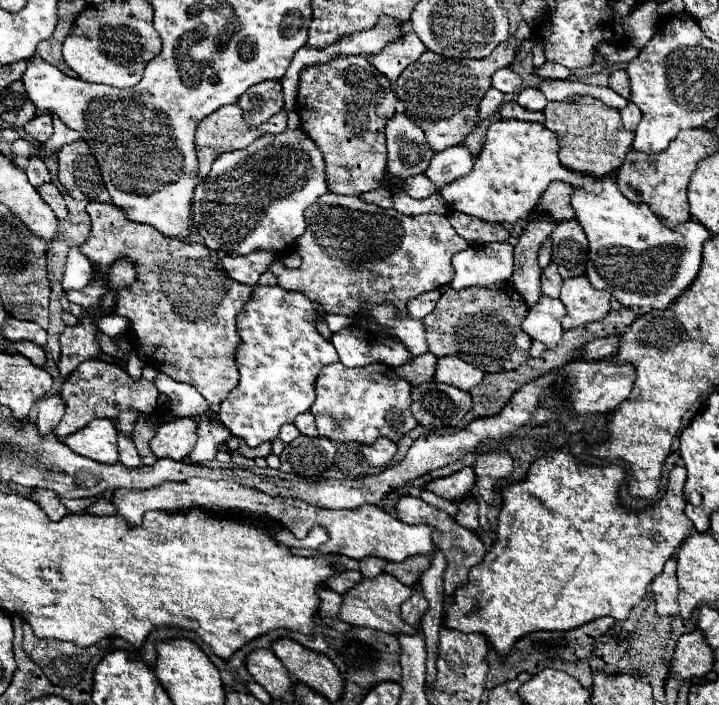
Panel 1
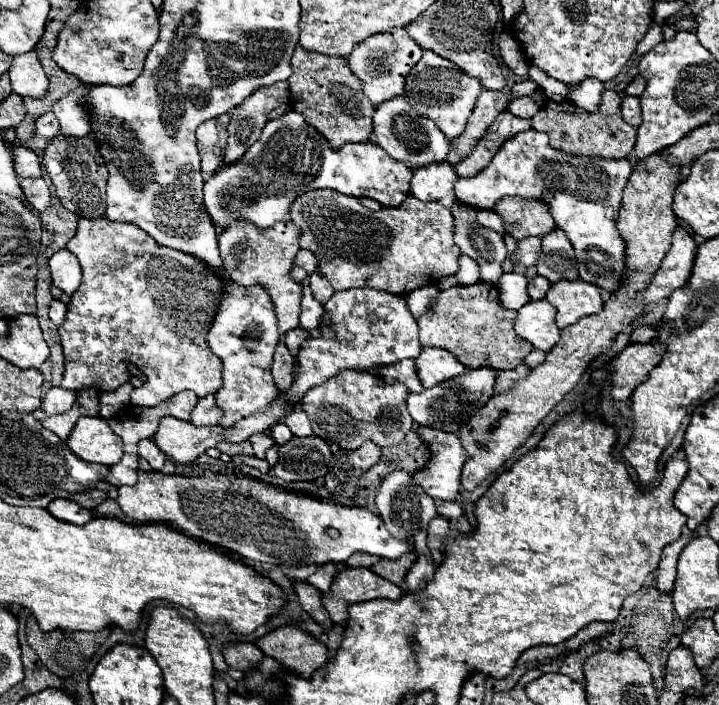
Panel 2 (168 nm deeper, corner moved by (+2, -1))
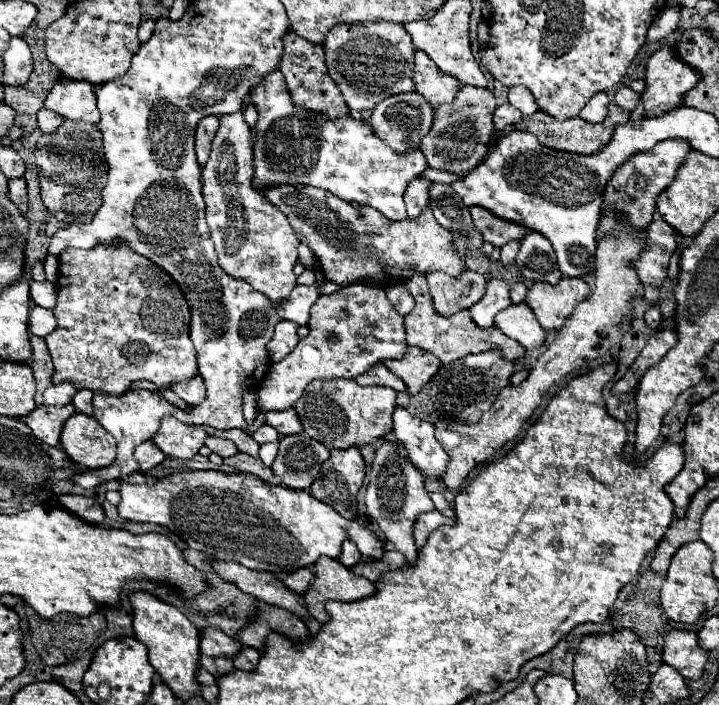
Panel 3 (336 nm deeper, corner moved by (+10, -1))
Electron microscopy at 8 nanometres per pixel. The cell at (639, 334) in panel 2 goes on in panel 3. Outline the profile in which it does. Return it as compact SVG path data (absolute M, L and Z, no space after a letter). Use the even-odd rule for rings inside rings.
M652 306L652 308L650 308L648 312L646 312L644 320L646 320L646 326L648 326L648 328L656 330L656 328L660 326L660 322L662 322L662 314L660 314L660 306Z

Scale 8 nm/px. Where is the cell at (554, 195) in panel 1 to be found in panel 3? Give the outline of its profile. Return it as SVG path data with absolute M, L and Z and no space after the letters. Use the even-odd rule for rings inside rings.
M472 206L470 214L472 214L472 222L474 222L476 230L480 230L484 242L490 242L490 244L494 244L498 248L504 246L510 240L520 240L526 234L526 228L494 216L486 208Z

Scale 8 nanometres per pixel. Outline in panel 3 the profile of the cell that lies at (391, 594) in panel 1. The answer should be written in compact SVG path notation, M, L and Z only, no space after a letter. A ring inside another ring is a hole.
M318 558L314 568L314 582L304 592L304 602L312 618L320 624L328 622L330 616L324 610L326 600L360 600L374 594L374 584L362 576L352 574L344 564L332 558Z

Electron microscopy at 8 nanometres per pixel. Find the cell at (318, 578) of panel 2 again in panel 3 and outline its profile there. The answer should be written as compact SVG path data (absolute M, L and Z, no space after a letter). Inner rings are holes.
M300 568L300 570L292 572L292 574L282 574L282 576L278 576L278 578L282 580L282 584L284 584L288 590L292 590L292 592L296 592L296 594L304 594L304 590L310 586L314 574L312 574L308 568Z

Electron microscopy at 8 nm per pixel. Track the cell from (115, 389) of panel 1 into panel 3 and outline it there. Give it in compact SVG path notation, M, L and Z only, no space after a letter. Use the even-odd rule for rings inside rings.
M66 404L64 408L50 408L50 406L38 406L30 414L22 416L20 420L34 432L36 438L50 446L58 446L60 432L64 422L76 412L72 404Z

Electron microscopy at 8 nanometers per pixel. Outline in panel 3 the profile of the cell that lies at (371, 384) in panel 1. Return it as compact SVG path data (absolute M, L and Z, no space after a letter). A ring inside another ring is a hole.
M356 380L310 382L302 398L294 404L304 432L322 442L328 450L350 448L376 442L392 432L392 412L396 408L396 392L384 386L360 386Z

